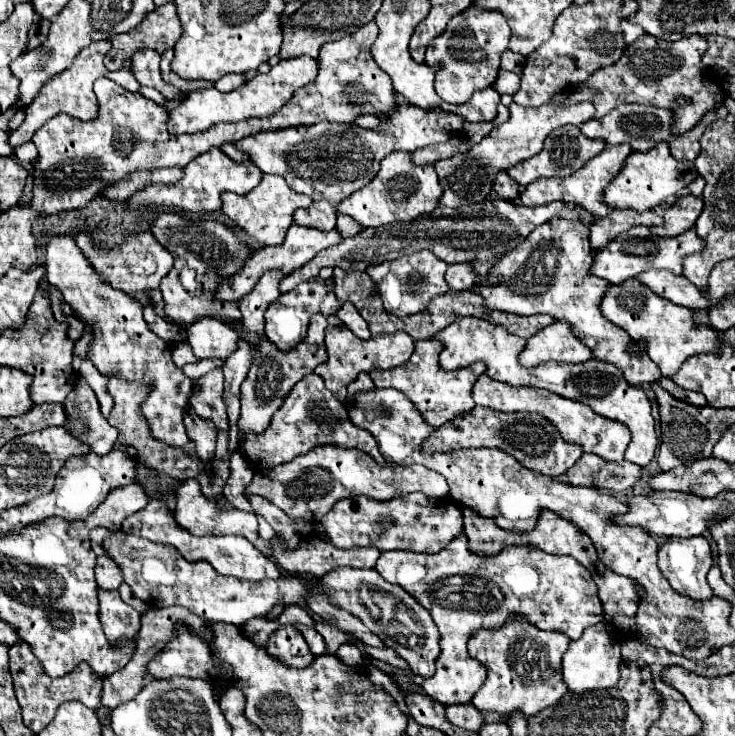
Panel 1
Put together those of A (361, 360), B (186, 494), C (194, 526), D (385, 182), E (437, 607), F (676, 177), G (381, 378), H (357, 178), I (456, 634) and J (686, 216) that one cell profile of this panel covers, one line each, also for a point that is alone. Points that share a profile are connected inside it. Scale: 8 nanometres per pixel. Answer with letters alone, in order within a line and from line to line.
A
B C
D
E I
F
G
H
J

